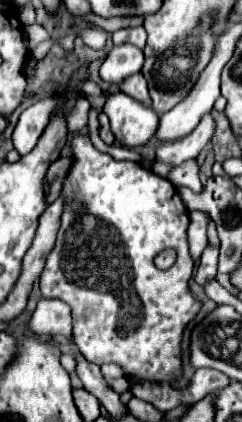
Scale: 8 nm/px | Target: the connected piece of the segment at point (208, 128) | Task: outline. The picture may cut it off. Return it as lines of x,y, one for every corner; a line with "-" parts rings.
206,114
196,126
196,130
190,132
188,136
174,140
174,142
162,142
156,148
156,162
170,164
172,166
170,172
172,172
182,162
196,158
200,150
206,146
206,142
212,138
212,134
214,134
214,120
210,114

